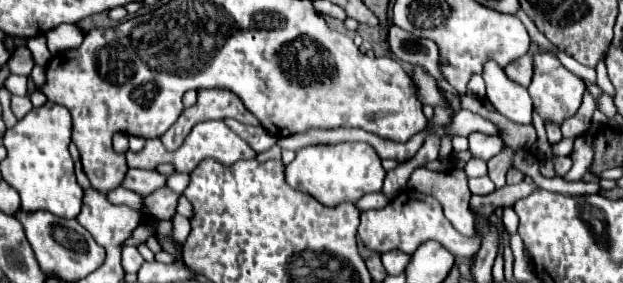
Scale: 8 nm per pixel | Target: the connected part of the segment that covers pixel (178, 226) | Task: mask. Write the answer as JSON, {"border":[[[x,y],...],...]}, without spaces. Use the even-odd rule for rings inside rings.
{"border":[[[176,213],[173,219],[171,220],[173,230],[172,234],[175,234],[175,237],[182,237],[182,239],[187,239],[190,233],[190,221]]]}

